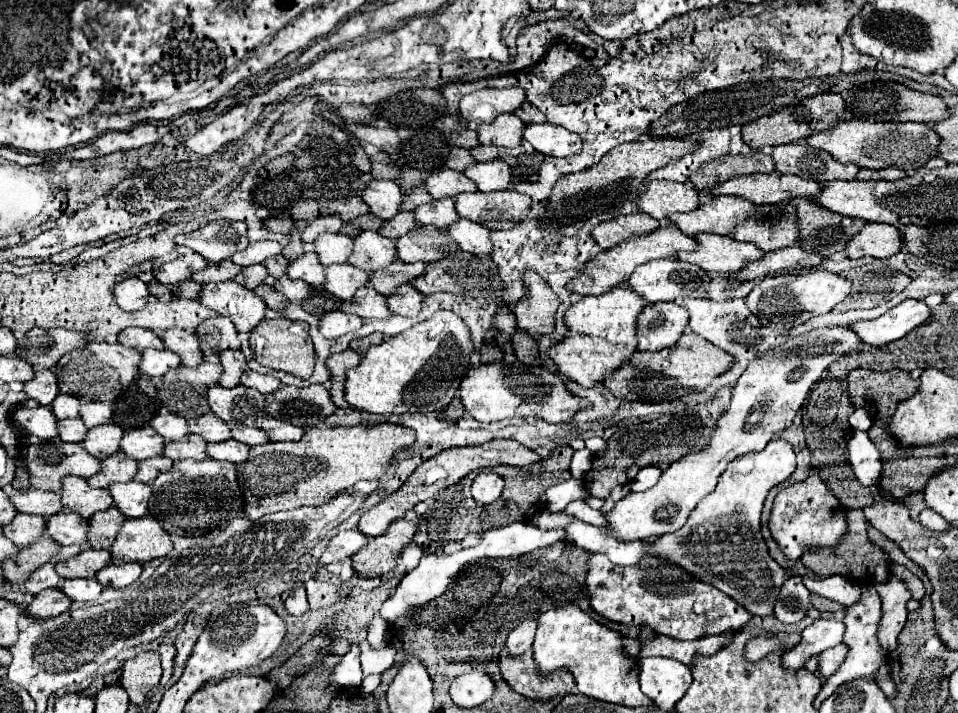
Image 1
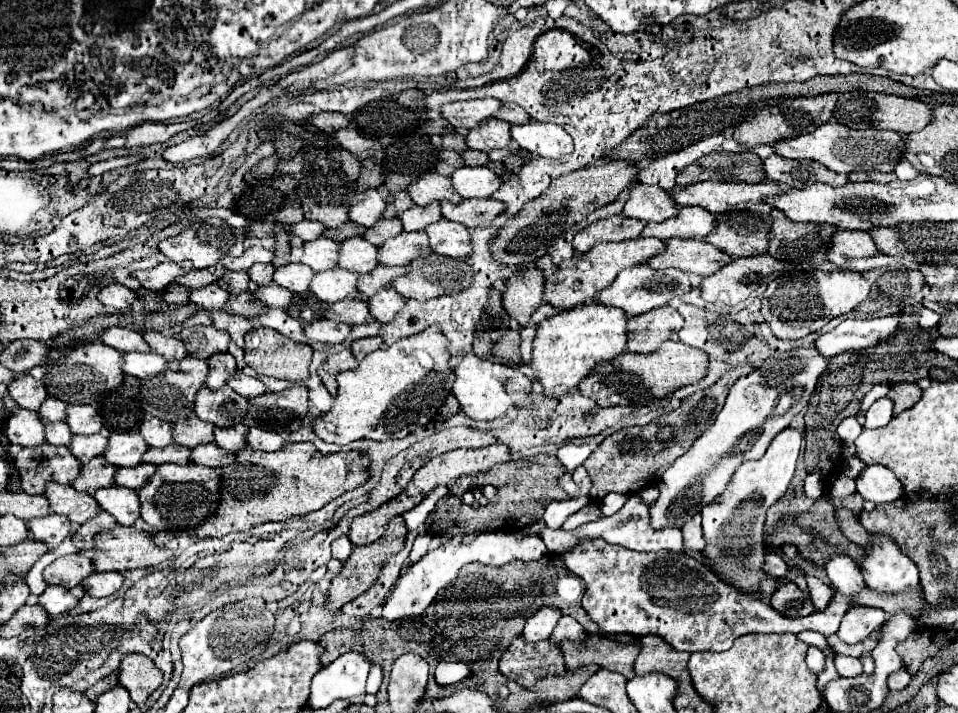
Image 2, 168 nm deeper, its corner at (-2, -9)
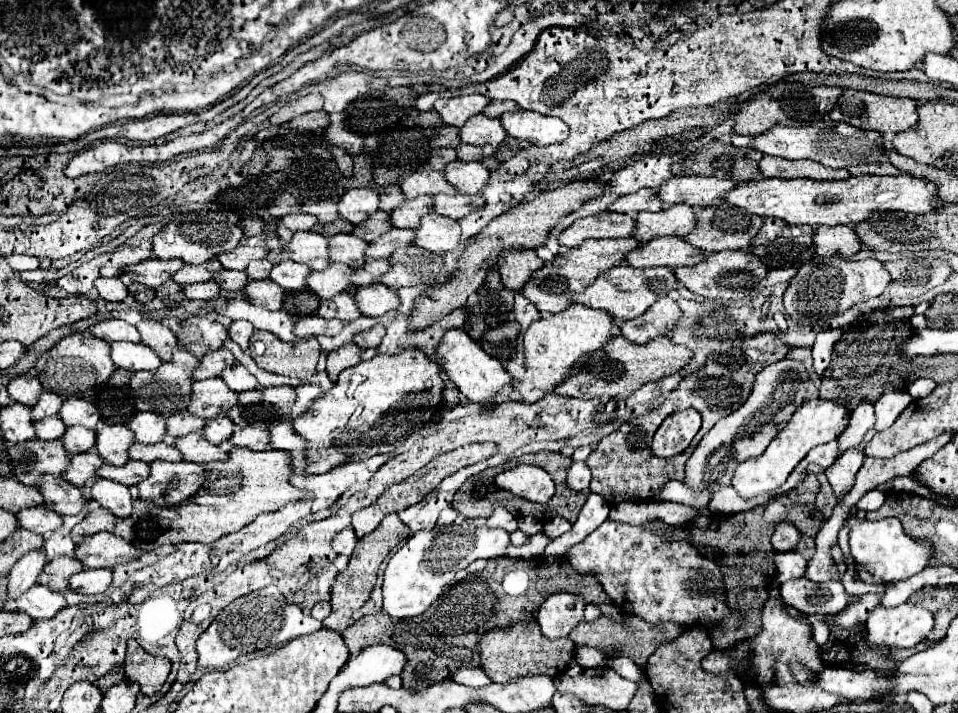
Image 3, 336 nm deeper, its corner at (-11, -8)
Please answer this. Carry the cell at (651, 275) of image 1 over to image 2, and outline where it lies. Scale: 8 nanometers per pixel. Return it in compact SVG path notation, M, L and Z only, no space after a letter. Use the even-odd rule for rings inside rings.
M638 265L638 267L630 267L618 273L618 277L614 279L614 283L602 291L598 291L598 295L594 297L596 303L604 303L604 305L612 305L622 309L628 317L636 317L642 313L648 313L652 309L658 309L662 305L668 305L668 301L672 297L682 297L684 293L688 293L692 289L690 279L684 271L678 269L650 269L648 265Z

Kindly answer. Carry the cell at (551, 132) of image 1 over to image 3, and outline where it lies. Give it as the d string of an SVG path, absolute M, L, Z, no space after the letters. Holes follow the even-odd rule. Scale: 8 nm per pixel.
M531 110L507 112L501 116L501 122L509 136L523 140L527 144L549 146L563 142L569 136L569 126L553 116L543 116Z

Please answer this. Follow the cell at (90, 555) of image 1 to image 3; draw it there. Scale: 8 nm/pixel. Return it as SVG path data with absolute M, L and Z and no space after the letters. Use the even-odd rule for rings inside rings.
M59 556L59 558L45 564L45 568L39 576L39 584L49 586L51 590L63 592L63 590L69 590L69 578L73 574L79 574L81 570L85 570L85 566L77 558Z

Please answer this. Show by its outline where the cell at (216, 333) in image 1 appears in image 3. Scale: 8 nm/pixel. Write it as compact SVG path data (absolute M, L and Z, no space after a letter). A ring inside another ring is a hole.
M191 316L177 326L179 342L197 358L225 346L227 328L205 316Z

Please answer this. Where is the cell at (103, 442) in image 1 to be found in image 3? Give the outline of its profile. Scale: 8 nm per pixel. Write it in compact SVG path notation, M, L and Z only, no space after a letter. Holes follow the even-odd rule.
M71 426L69 430L65 430L61 440L69 454L81 454L81 452L89 452L95 448L97 434L83 426Z

